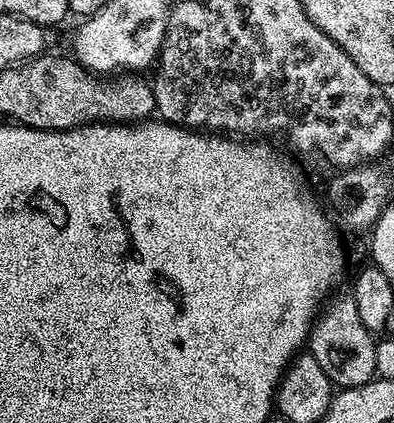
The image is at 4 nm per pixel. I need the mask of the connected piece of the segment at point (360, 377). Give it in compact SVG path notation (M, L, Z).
M353 295L337 296L321 309L320 315L315 319L308 337L308 350L320 362L330 381L339 389L359 388L369 380L375 379L378 345L375 337L364 326L364 322L360 322L357 299Z

